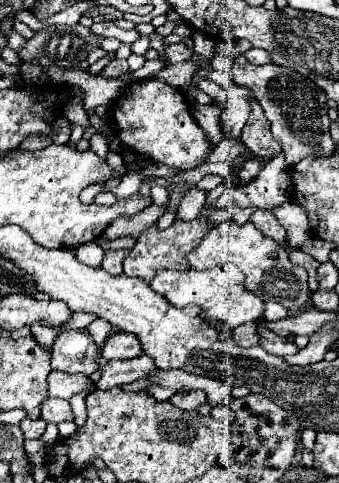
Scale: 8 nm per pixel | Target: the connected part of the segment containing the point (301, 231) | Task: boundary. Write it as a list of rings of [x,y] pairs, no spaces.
[[[285,201],[283,205],[275,207],[273,209],[273,215],[287,229],[287,241],[289,241],[289,249],[291,251],[293,249],[299,249],[311,237],[307,213],[295,201]]]

